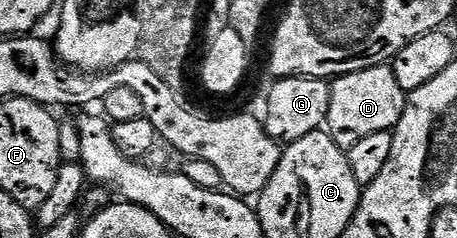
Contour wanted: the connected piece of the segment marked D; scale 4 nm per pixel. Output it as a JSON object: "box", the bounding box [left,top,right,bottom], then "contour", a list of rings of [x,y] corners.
{"box":[325,64,409,151],"contour":[[[390,64],[336,77],[330,82],[330,86],[331,102],[325,129],[344,151],[349,151],[368,135],[394,130],[395,124],[407,110],[409,95],[401,87],[401,83],[397,83],[397,75]]]}

